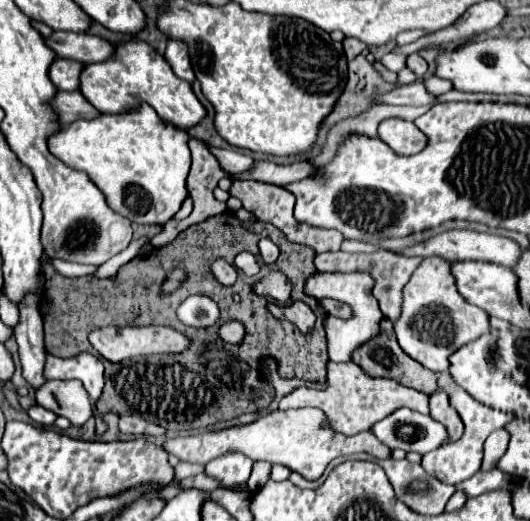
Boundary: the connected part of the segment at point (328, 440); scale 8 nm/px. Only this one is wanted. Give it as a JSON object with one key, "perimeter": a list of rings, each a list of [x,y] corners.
{"perimeter":[[[300,408],[300,410],[286,410],[286,412],[272,412],[268,416],[258,418],[246,426],[234,426],[220,432],[204,432],[186,438],[174,438],[164,444],[166,452],[174,454],[182,462],[192,464],[208,464],[210,460],[228,454],[228,452],[242,452],[252,460],[264,460],[270,464],[282,464],[290,470],[302,474],[306,480],[318,480],[330,460],[338,456],[348,456],[356,452],[368,452],[376,458],[390,458],[390,448],[384,446],[372,430],[360,432],[356,436],[344,436],[332,428],[324,426],[326,414],[318,408]]]}

